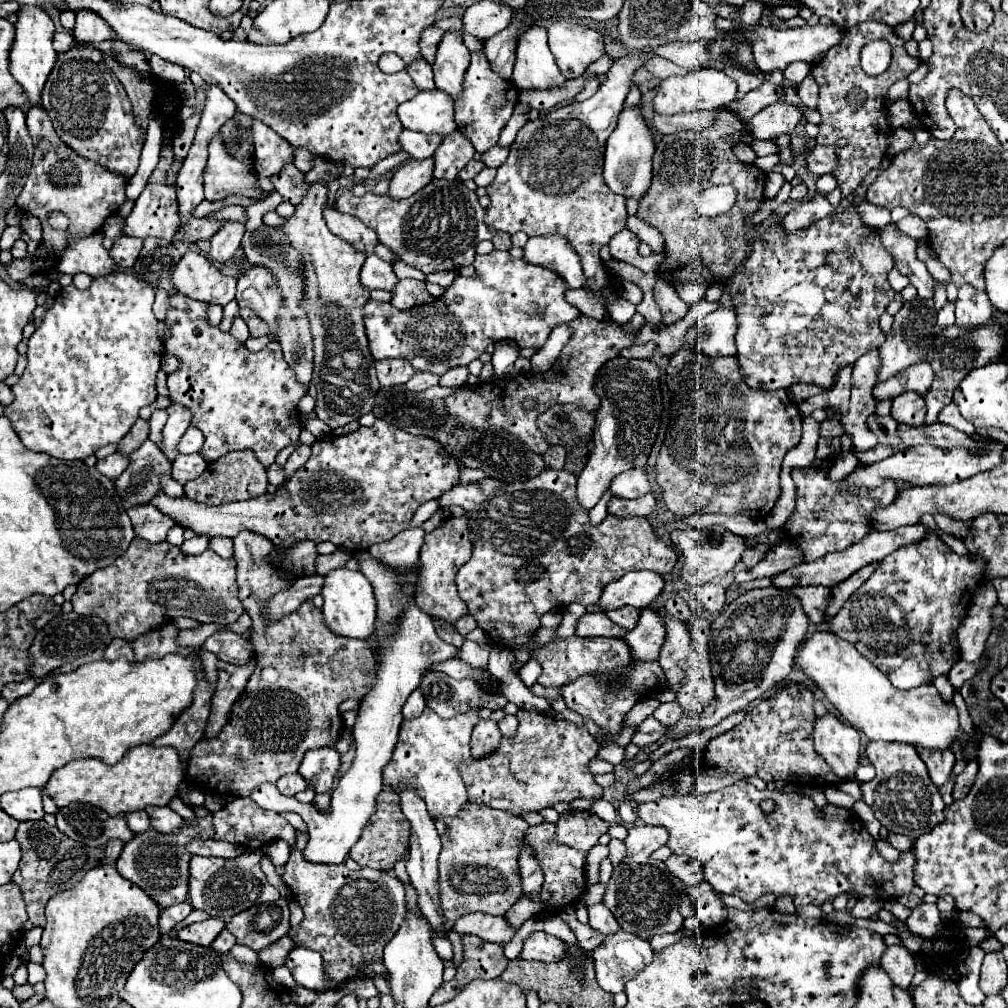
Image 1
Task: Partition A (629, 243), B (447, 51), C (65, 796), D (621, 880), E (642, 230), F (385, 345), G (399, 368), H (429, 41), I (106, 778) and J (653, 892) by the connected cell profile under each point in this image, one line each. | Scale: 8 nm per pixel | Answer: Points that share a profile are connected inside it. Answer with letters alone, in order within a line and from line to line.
A
B
C I
D J
E
F
G
H

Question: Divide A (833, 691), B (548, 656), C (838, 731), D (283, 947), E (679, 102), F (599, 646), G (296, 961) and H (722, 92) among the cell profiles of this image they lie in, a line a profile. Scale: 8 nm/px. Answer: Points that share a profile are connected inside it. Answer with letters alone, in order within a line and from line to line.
A
B F
C
D
E H
G

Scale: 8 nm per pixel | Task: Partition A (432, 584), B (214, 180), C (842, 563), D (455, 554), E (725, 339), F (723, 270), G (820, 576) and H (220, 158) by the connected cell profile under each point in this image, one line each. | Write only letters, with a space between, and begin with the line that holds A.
A D
B H
C G
E
F

